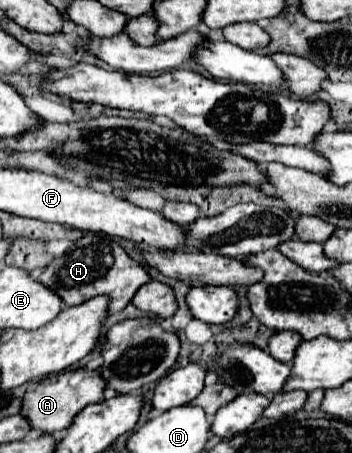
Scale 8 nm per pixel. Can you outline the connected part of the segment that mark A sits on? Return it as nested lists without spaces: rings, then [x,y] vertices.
[[[67,370],[53,376],[47,376],[45,380],[37,382],[33,390],[27,390],[21,404],[21,416],[25,416],[31,424],[31,428],[41,430],[45,434],[55,434],[65,430],[69,422],[73,420],[73,414],[77,410],[83,410],[87,404],[95,404],[103,400],[105,384],[101,382],[101,374],[97,370]]]

